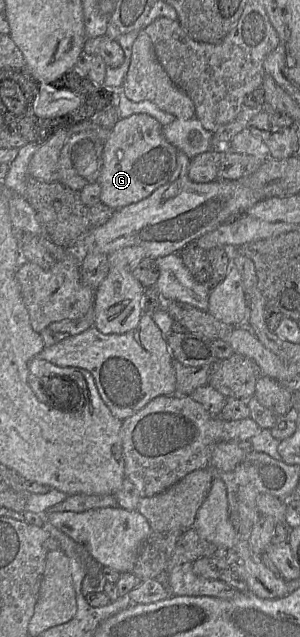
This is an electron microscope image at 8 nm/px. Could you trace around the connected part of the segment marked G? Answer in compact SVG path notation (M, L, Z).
M134 114L120 119L114 126L103 147L103 163L97 180L101 187L100 201L113 210L149 197L157 188L166 184L176 168L178 149L163 135L163 126L148 114Z

